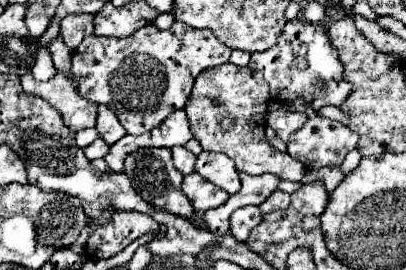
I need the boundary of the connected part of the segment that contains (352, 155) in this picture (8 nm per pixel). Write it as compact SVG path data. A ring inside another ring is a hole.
M352 149L348 155L346 155L346 159L344 159L344 163L342 163L342 171L344 173L350 173L352 169L356 169L358 167L358 163L360 163L360 151L358 149Z

